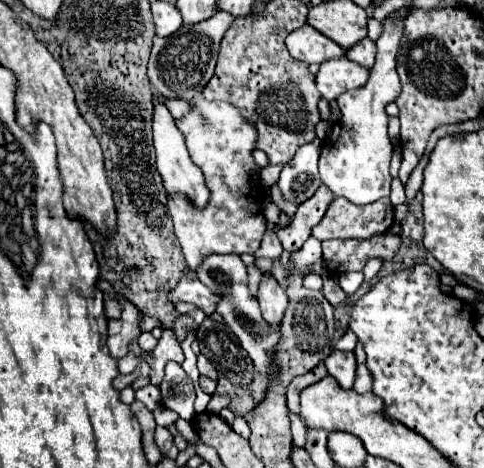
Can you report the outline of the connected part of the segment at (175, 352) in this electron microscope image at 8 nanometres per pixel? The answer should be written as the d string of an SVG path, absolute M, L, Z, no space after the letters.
M163 329L163 335L157 343L157 347L151 351L153 359L149 361L151 365L151 383L153 385L159 385L163 381L163 367L167 361L177 361L177 363L183 363L183 351L181 351L181 345L179 345L179 339L175 335L173 329Z

